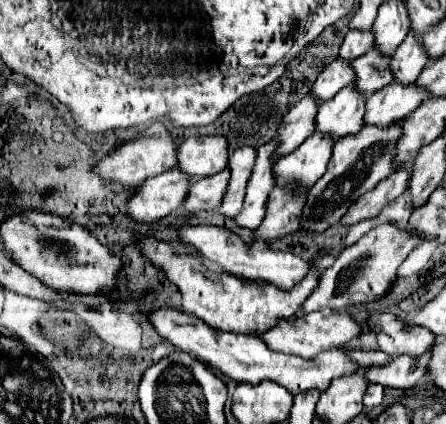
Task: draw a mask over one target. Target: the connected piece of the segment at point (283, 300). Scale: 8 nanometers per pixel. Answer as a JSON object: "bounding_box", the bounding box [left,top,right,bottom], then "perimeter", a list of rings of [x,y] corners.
{"bounding_box":[140,237,320,335],"perimeter":[[[142,237],[140,249],[180,289],[184,311],[196,315],[198,319],[202,319],[210,327],[218,327],[220,331],[262,335],[272,325],[276,327],[276,321],[292,317],[318,283],[316,265],[318,265],[320,257],[312,259],[312,271],[308,273],[308,277],[304,277],[300,283],[296,283],[296,287],[292,287],[290,291],[282,291],[280,287],[274,287],[272,283],[264,283],[264,281],[250,281],[250,279],[230,275],[230,273],[214,275],[202,265],[202,261],[198,257],[174,255],[170,243],[156,241],[154,237]]]}

